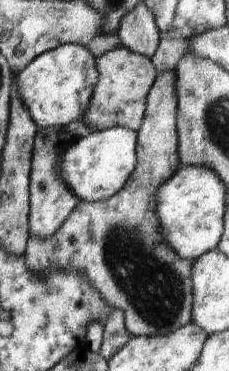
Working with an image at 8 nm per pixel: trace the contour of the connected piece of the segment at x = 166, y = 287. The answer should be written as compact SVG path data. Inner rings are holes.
M166 70L157 72L157 79L153 83L152 89L148 95L148 109L145 110L145 119L142 122L141 129L137 131L137 169L133 171L132 177L129 179L126 186L114 194L112 198L102 200L101 202L88 202L79 201L76 209L73 213L66 218L64 225L57 231L56 234L46 237L42 241L38 242L37 238L33 238L28 242L28 250L24 253L24 259L26 264L30 267L30 271L34 273L46 273L50 269L56 269L56 267L62 267L62 269L76 269L76 271L82 271L82 275L88 275L90 277L90 284L96 287L101 295L104 297L106 303L110 305L110 308L116 308L123 311L125 316L125 326L129 330L129 334L133 336L148 336L158 337L160 335L168 335L173 331L176 331L178 327L185 326L187 323L193 321L193 303L194 301L194 289L193 289L193 265L197 262L197 259L182 259L180 255L172 247L170 243L166 243L166 235L162 233L161 220L158 219L158 209L154 208L157 203L157 191L164 186L170 178L181 167L181 157L179 155L180 139L179 129L177 127L177 117L179 111L179 96L177 91L177 73L172 70Z

